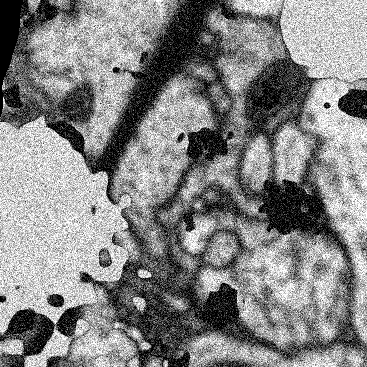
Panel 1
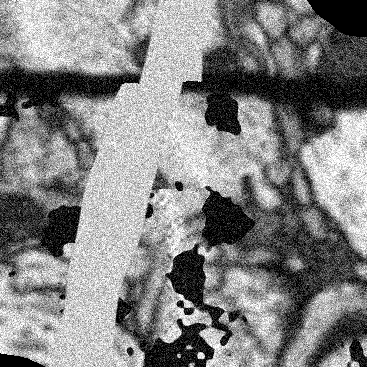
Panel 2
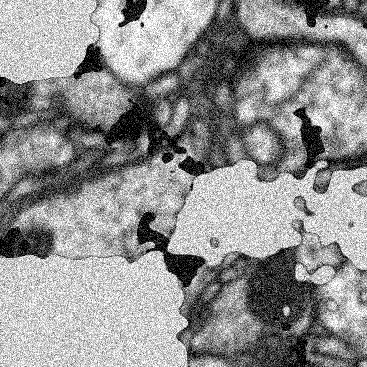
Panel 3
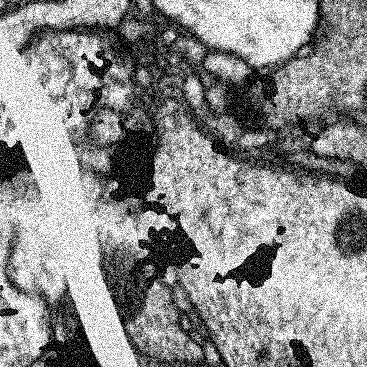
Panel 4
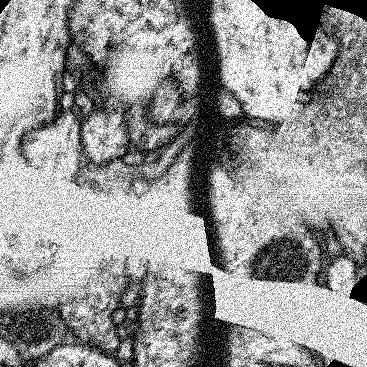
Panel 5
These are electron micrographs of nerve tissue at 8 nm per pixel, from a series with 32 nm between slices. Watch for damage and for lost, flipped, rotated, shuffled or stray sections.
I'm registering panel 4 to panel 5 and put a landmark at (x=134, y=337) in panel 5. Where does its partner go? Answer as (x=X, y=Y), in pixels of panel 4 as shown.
(x=210, y=339)

